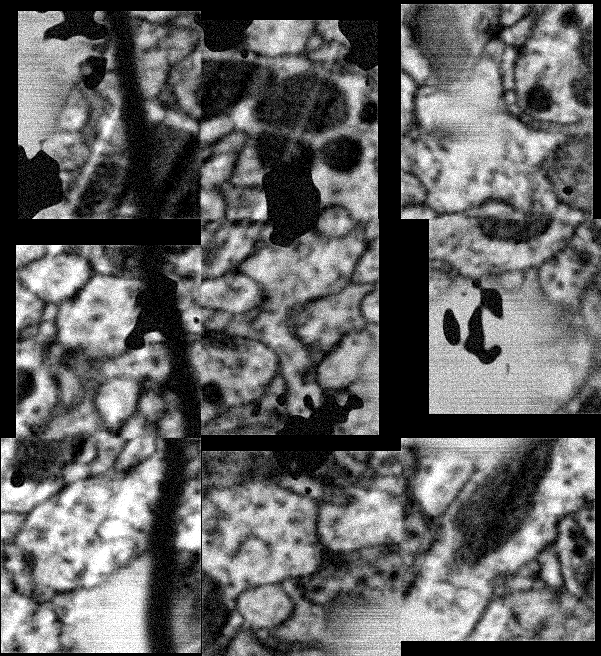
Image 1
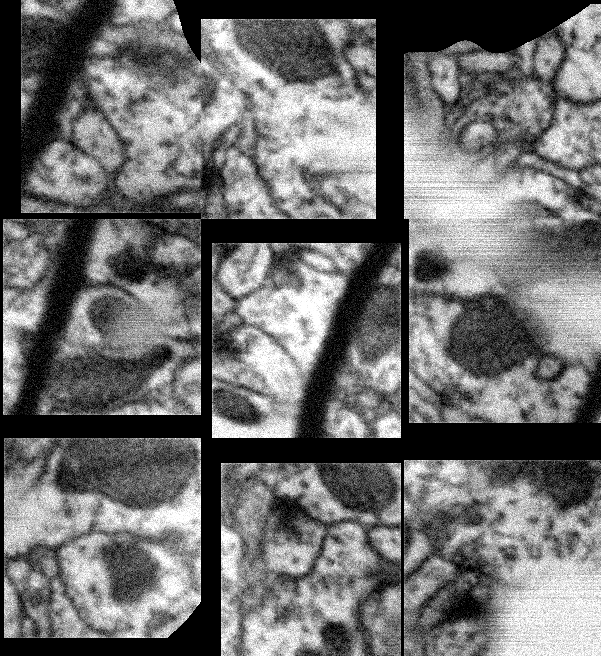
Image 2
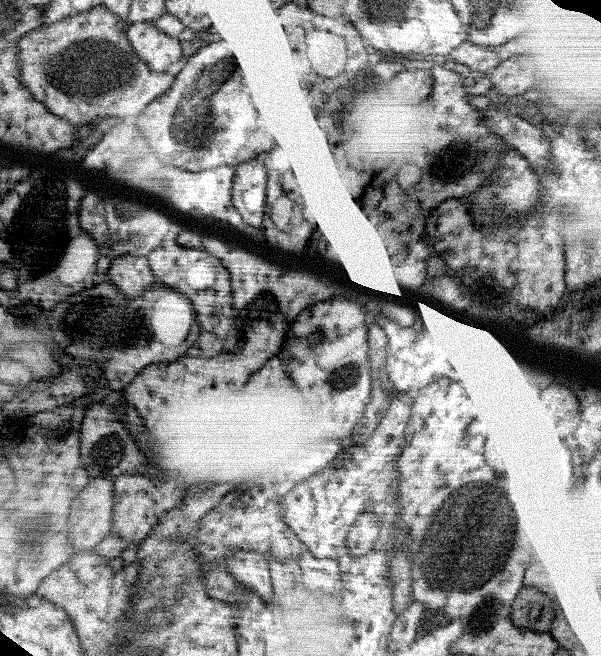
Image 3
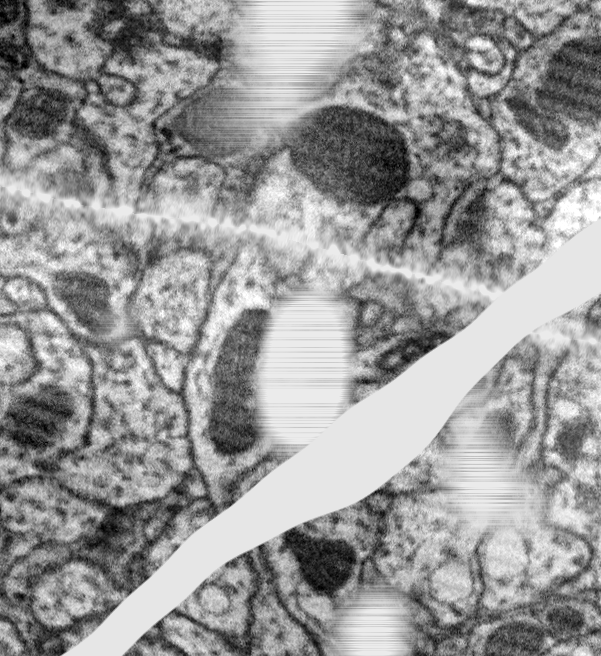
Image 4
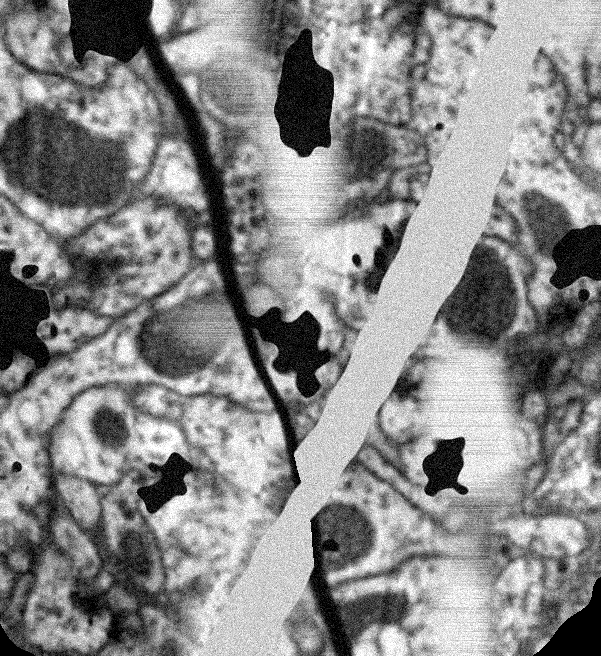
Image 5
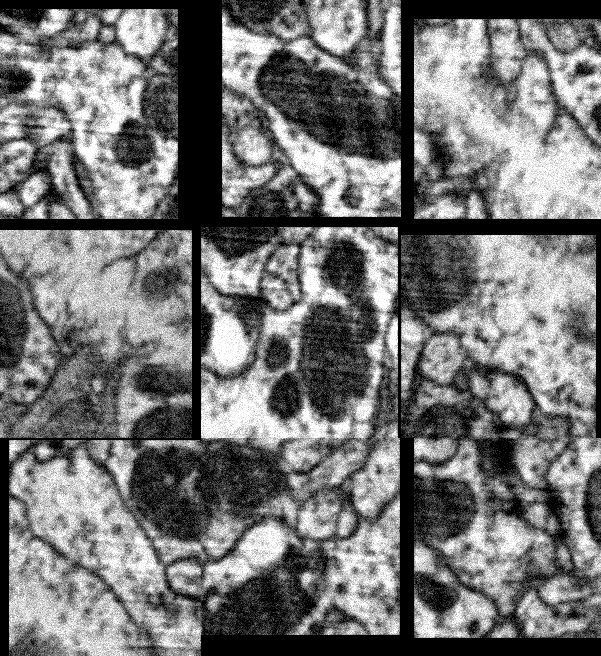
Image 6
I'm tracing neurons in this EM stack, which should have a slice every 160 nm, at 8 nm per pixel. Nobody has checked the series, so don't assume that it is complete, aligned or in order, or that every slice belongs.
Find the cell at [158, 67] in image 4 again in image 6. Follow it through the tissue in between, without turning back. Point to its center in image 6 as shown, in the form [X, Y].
[269, 597]

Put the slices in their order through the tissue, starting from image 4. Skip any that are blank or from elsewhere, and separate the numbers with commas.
4, 5, 2, 6, 1, 3

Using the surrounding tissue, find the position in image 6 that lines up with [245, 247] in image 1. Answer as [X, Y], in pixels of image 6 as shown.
[584, 107]

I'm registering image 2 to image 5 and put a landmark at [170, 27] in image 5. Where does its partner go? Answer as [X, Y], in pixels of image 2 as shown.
[178, 383]

